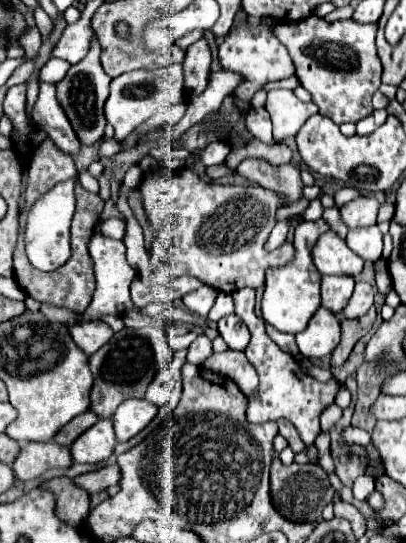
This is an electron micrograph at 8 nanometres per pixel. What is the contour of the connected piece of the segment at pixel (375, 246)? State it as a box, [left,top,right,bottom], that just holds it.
[346,226,382,262]

